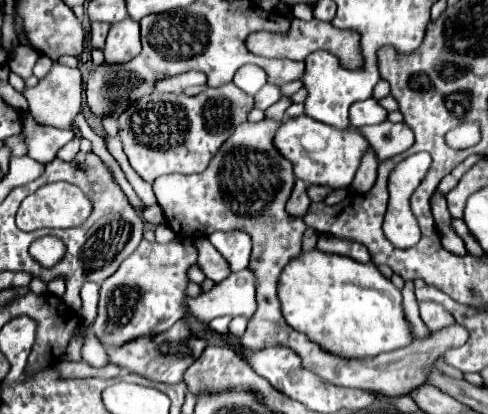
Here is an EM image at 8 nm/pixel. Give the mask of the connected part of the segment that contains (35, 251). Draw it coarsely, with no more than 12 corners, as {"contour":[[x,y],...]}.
{"contour":[[54,235],[38,237],[28,253],[50,269],[66,255],[66,245]]}

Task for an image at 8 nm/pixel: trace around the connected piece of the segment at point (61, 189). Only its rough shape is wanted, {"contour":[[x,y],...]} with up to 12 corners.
{"contour":[[48,183],[16,213],[22,231],[78,227],[90,215],[86,195]]}

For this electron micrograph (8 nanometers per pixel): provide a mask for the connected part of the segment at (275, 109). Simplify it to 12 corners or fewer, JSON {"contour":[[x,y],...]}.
{"contour":[[282,97],[266,111],[268,119],[282,121],[284,111],[292,105],[290,97]]}

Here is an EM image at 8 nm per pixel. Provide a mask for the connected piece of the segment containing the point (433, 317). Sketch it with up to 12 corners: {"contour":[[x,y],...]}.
{"contour":[[420,303],[430,331],[446,329],[454,317],[438,303]]}

